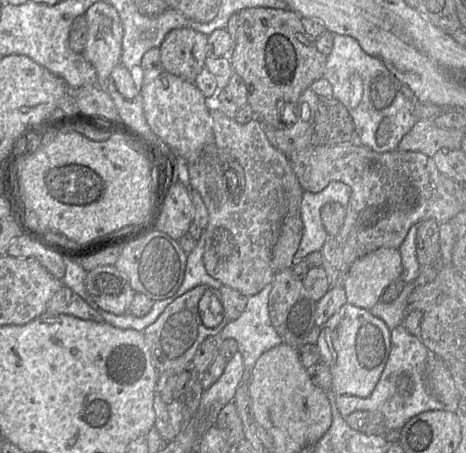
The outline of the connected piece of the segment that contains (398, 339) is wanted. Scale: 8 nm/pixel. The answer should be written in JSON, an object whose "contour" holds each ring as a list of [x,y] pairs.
{"contour":[[[403,325],[391,330],[391,350],[385,368],[372,393],[366,397],[337,395],[336,406],[343,418],[354,411],[368,410],[383,415],[387,431],[400,431],[405,423],[429,410],[446,410],[446,406],[426,390],[427,358],[430,351],[418,334],[411,334]]]}

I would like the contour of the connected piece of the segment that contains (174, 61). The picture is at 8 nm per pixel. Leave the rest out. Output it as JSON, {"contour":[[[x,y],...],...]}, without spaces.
{"contour":[[[188,27],[171,30],[159,48],[163,69],[194,83],[205,67],[207,39],[207,35]]]}

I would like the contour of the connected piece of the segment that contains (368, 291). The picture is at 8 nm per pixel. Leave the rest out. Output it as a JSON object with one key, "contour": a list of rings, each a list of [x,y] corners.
{"contour":[[[379,248],[355,261],[344,280],[347,302],[370,310],[385,289],[403,272],[401,254],[395,248]]]}

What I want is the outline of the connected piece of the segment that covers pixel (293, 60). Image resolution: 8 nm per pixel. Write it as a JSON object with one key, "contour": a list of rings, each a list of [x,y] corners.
{"contour":[[[242,9],[236,44],[228,54],[234,72],[245,82],[254,118],[279,129],[296,122],[300,95],[313,82],[324,78],[327,56],[317,50],[315,39],[306,33],[301,18],[290,9]]]}

